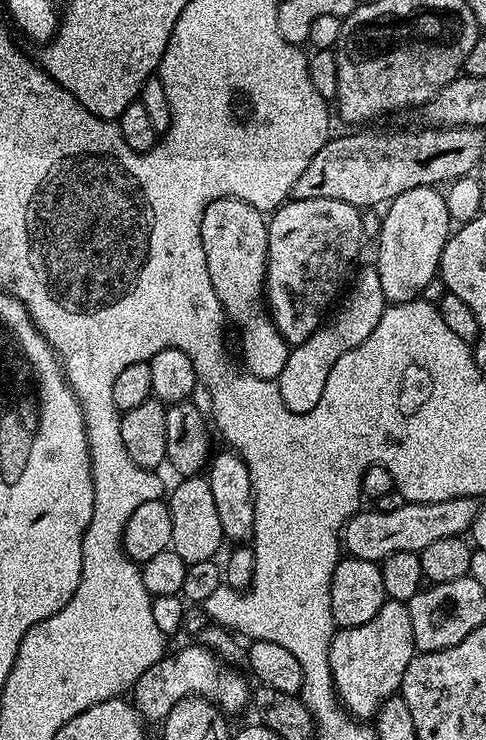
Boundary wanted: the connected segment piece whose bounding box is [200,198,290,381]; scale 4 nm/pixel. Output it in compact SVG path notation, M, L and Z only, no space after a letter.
M222 198L210 202L202 214L202 250L206 250L206 270L210 274L210 286L214 286L214 294L218 294L218 302L224 307L224 315L240 327L240 354L243 371L254 378L266 378L279 381L282 366L286 366L286 358L290 345L284 335L272 323L271 315L266 314L262 300L264 275L268 265L268 220L255 204L247 204L234 198Z

